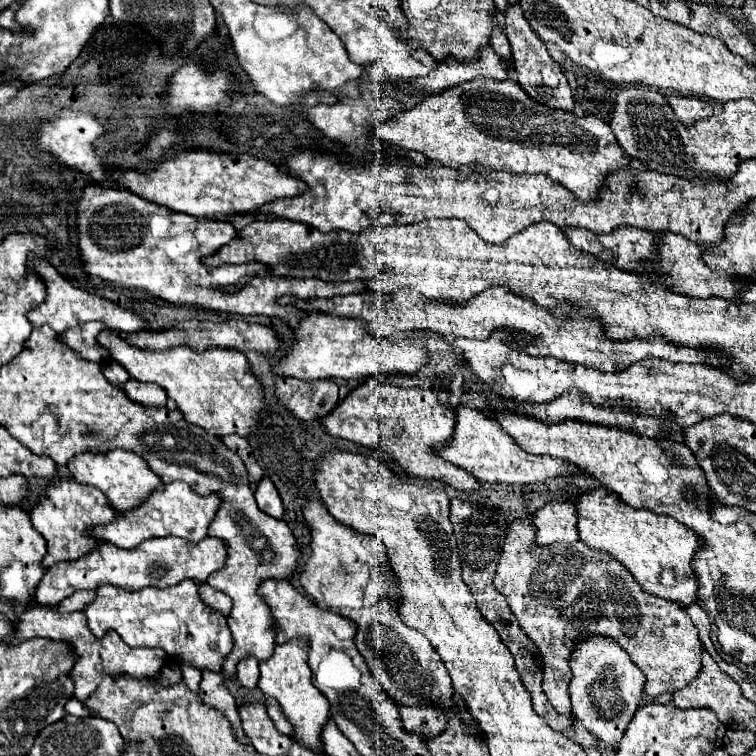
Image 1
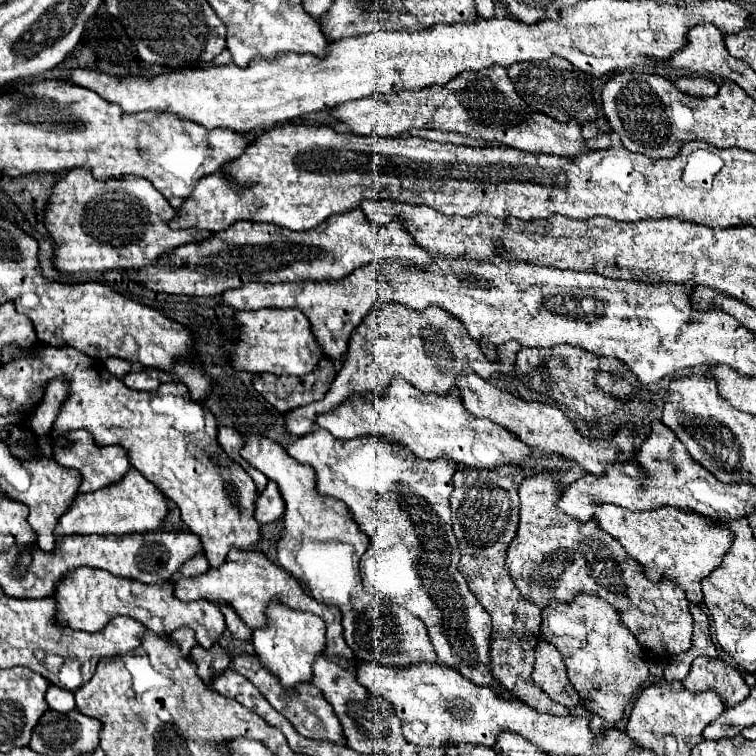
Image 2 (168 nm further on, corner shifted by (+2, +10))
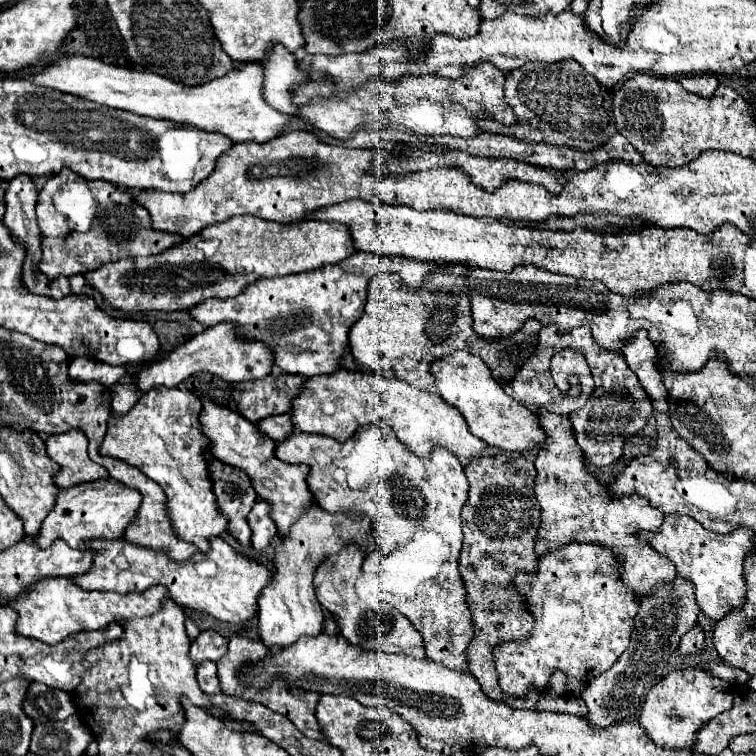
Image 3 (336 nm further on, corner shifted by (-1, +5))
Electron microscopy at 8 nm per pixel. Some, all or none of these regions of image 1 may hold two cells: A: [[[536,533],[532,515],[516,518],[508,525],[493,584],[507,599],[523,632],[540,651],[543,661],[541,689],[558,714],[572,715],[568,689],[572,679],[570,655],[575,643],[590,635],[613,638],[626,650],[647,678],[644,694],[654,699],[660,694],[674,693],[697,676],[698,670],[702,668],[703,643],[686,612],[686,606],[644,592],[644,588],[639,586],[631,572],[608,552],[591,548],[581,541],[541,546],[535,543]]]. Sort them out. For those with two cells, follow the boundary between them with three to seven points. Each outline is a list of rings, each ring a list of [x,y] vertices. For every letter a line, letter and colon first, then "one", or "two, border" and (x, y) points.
A: one

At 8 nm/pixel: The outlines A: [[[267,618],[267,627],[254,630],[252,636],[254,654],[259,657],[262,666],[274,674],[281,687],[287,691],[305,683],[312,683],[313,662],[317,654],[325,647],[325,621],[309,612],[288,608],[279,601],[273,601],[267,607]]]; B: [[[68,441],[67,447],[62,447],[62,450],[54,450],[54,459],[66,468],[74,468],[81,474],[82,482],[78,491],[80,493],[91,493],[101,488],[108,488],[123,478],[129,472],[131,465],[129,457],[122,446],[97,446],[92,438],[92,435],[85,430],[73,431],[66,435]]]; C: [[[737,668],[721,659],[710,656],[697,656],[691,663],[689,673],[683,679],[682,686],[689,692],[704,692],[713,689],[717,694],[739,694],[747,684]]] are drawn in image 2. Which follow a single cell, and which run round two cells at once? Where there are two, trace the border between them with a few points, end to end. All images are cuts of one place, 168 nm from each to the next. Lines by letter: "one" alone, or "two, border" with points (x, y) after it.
A: one
B: one
C: one

